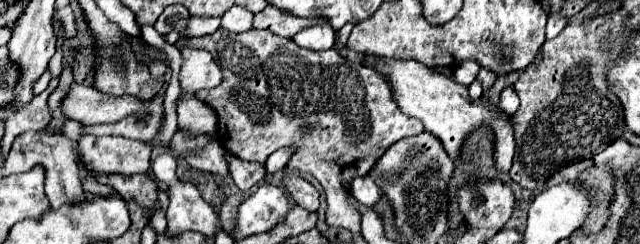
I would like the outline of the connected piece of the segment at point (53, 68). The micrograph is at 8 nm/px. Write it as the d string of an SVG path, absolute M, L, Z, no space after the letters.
M53 22L53 28L55 28L55 34L57 34L57 54L52 56L51 60L49 60L49 72L51 72L51 76L53 76L53 80L57 80L59 76L61 76L61 60L63 60L63 50L61 50L61 42L63 42L63 34L59 32L61 30L61 26L57 24L57 22Z

